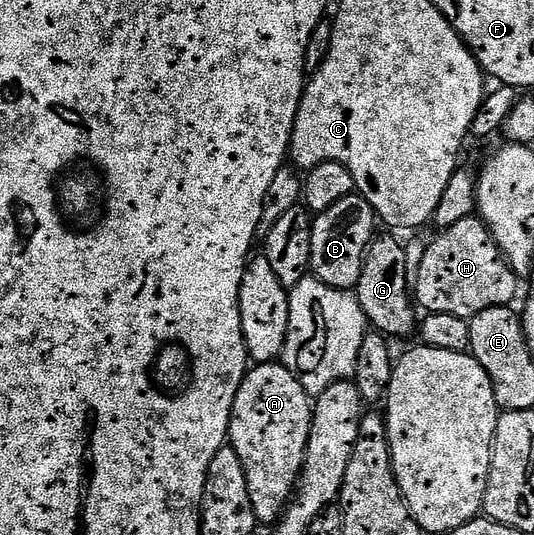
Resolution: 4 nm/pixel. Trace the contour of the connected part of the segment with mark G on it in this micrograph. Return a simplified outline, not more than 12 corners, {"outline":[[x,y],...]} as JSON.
{"outline":[[374,238],[353,291],[366,322],[390,339],[416,332],[407,255]]}

